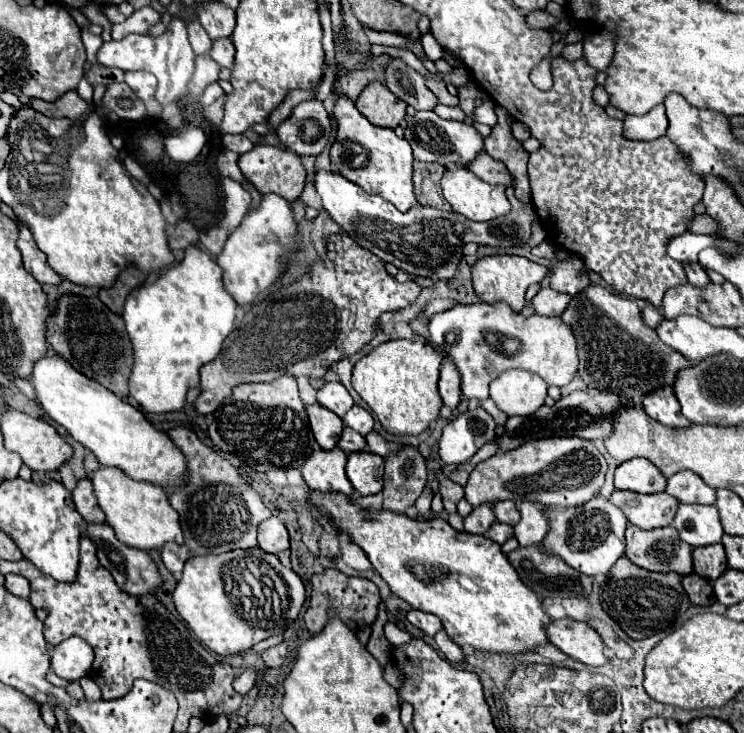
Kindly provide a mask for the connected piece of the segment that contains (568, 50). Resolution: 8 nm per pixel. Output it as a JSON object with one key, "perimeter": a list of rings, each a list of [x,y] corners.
{"perimeter":[[[583,41],[566,45],[561,55],[568,61],[574,61],[581,58],[583,55]]]}

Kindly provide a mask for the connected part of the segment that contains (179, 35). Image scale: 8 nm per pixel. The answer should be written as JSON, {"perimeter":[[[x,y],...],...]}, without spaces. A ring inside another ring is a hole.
{"perimeter":[[[175,14],[169,22],[167,30],[161,36],[147,36],[147,34],[129,34],[123,40],[109,40],[97,50],[97,62],[103,66],[115,66],[121,70],[147,70],[157,76],[157,102],[161,106],[179,100],[187,94],[189,78],[193,76],[193,60],[195,54],[187,40],[187,24],[181,14]]]}

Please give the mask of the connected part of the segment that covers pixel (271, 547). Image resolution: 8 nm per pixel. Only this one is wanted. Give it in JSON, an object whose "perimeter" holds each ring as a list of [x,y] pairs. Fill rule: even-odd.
{"perimeter":[[[271,516],[271,518],[267,518],[265,522],[259,524],[257,540],[259,540],[259,548],[265,550],[265,552],[269,552],[269,554],[279,554],[279,552],[283,552],[283,550],[289,548],[287,528],[275,516]]]}

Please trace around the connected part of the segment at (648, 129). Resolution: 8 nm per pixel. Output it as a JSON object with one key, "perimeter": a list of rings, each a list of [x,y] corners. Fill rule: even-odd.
{"perimeter":[[[663,104],[651,108],[643,116],[627,116],[625,118],[623,136],[627,140],[631,138],[637,142],[649,142],[649,140],[665,136],[665,132],[667,132],[667,116],[665,116]]]}

